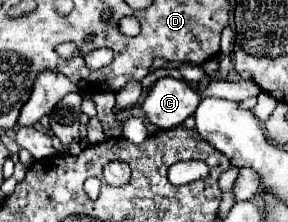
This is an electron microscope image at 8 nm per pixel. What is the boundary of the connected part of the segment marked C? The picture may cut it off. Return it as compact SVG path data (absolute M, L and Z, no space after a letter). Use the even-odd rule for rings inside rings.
M162 77L150 89L142 109L156 127L172 129L194 115L200 101L202 87L192 89L184 79Z

